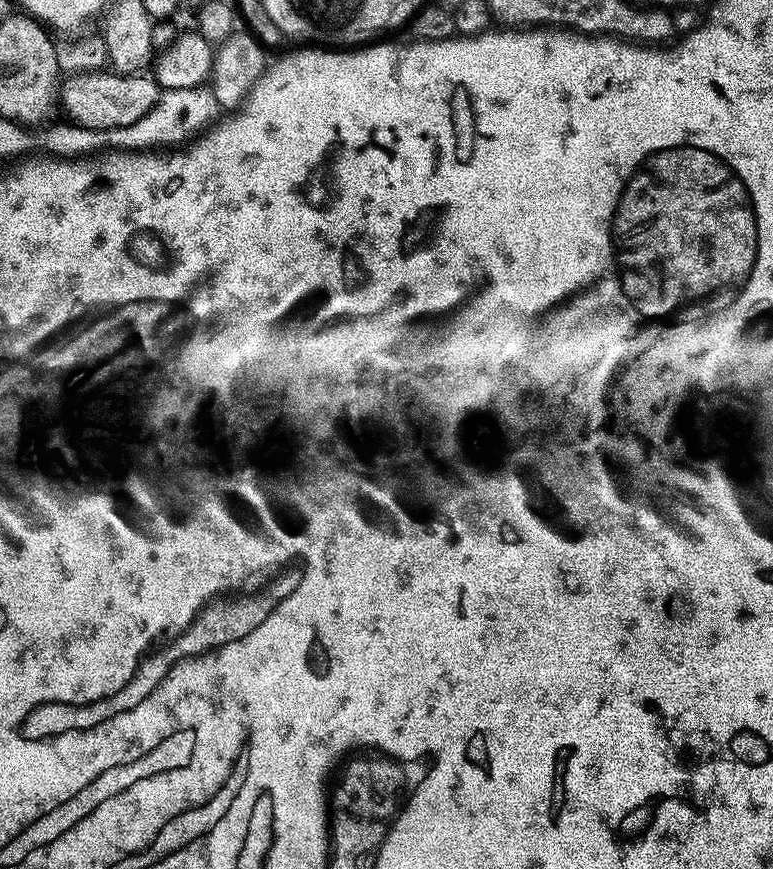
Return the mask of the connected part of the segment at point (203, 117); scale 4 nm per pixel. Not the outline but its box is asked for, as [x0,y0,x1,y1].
[66,87,221,158]

